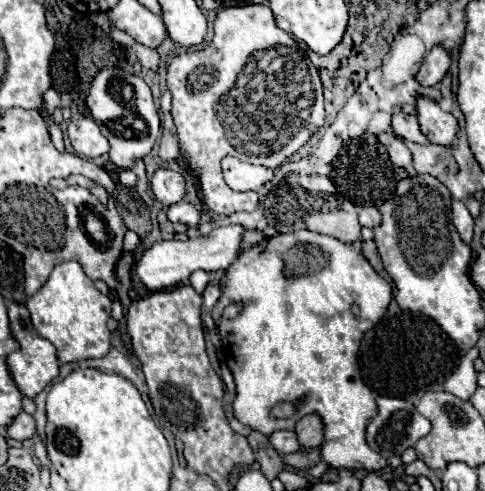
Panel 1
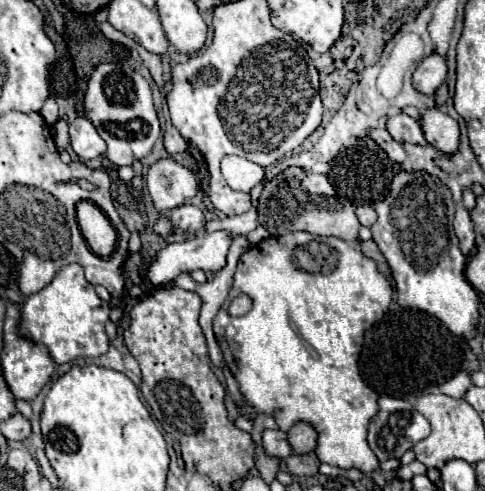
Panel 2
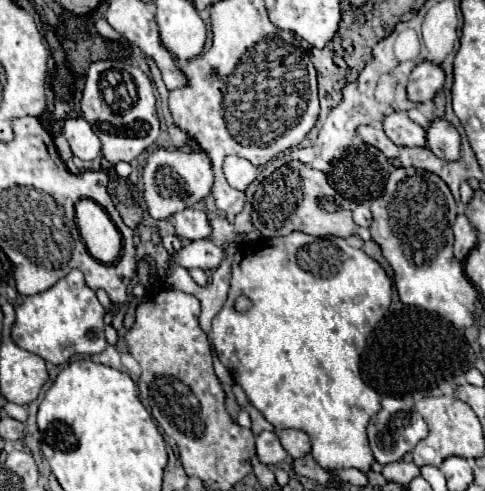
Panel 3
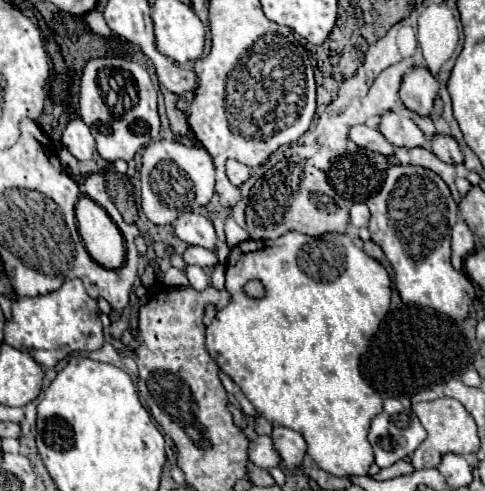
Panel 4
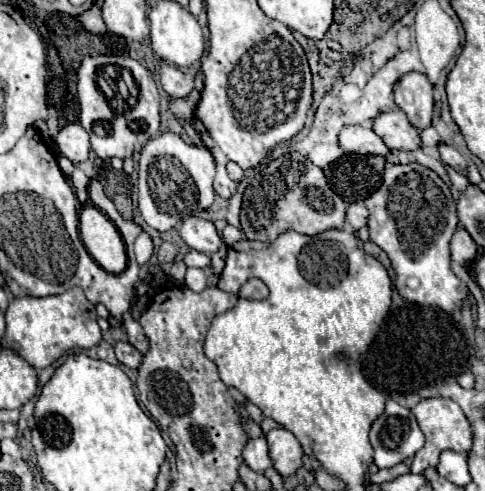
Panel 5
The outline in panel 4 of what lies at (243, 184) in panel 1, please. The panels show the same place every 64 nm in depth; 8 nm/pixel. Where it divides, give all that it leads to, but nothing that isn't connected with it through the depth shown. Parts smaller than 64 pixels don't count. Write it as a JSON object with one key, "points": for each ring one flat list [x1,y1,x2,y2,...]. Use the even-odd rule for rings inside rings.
{"points":[[226,162,226,176,234,186,240,188,252,176,252,170,240,162]]}

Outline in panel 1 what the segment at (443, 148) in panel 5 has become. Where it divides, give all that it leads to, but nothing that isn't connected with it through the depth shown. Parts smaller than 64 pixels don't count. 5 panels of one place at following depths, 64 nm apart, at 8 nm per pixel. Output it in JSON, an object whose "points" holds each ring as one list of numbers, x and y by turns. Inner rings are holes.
{"points":[[416,96,416,116,420,122,420,130,434,144,452,144,458,122,450,112,444,112,440,104,426,96]]}

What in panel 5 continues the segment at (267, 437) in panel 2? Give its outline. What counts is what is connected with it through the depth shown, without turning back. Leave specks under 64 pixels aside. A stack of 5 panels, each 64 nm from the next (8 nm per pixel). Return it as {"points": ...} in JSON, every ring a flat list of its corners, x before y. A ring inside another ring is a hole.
{"points":[[256,438,248,440,244,448,244,462,254,470,254,472,264,472,266,468,272,466,272,458,268,454,268,442,266,438]]}

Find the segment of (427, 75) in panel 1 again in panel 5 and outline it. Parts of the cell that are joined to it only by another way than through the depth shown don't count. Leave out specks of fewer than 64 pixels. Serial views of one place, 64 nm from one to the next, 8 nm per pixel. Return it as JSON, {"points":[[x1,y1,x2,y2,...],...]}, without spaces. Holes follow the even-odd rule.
{"points":[[408,72,400,78,394,88,396,104,408,114,408,120,418,128,424,130,430,126,432,120,432,90,434,86,422,72]]}

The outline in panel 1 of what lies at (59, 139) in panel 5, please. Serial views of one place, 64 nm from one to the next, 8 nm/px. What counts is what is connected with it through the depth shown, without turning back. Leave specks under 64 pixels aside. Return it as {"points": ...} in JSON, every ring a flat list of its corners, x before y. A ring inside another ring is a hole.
{"points":[[88,116,70,120,68,138,72,142,74,152,82,158,98,158,110,150,110,144,106,136,100,132,100,126,96,124,96,120]]}

